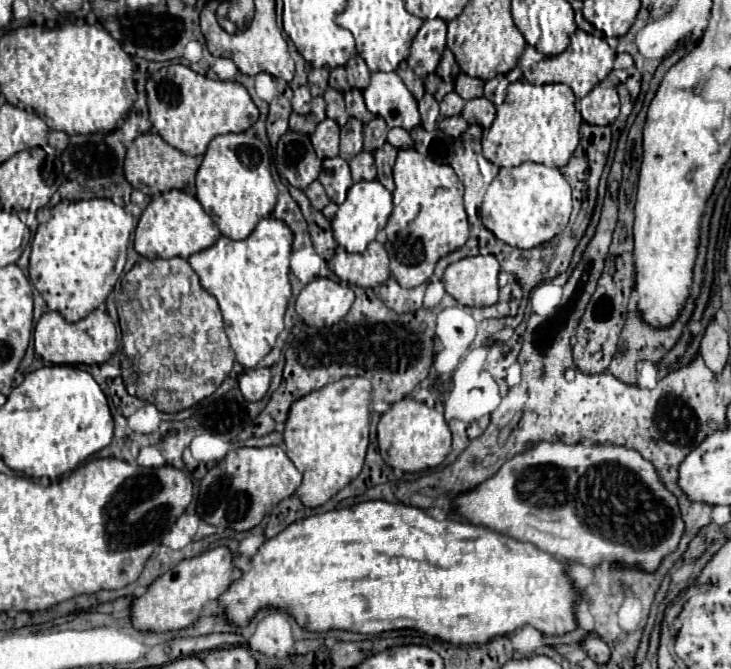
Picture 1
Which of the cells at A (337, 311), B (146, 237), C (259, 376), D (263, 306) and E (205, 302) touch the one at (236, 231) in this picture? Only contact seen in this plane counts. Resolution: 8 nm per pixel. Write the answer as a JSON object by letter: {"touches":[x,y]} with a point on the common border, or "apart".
{"A":"apart","B":{"touches":[208,214]},"C":"apart","D":{"touches":[249,233]},"E":"apart"}

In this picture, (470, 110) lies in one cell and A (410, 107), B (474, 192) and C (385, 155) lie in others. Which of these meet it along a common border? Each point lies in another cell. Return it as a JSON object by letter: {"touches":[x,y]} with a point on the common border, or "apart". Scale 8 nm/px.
{"A":"apart","B":{"touches":[477,124]},"C":"apart"}

